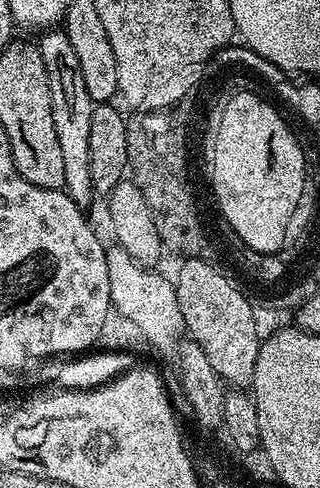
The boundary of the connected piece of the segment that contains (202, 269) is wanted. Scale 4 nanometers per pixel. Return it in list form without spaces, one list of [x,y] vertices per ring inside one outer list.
[[[186,258],[179,264],[182,265],[178,268],[178,277],[173,277],[172,283],[189,339],[204,350],[208,362],[212,362],[212,370],[227,385],[238,390],[253,385],[260,335],[249,298],[211,261]]]

